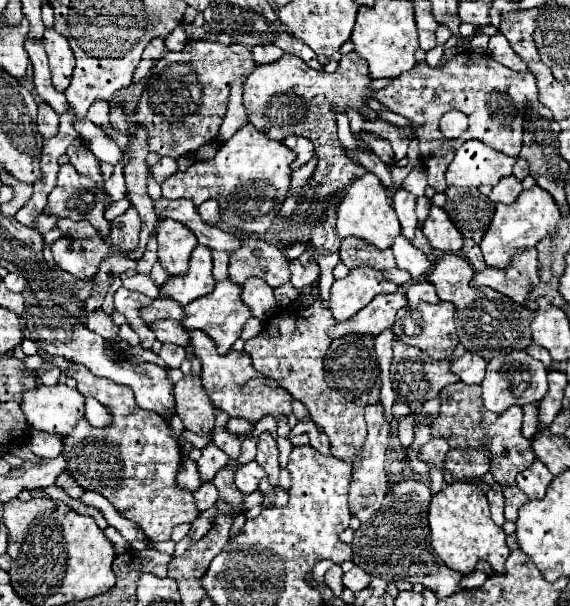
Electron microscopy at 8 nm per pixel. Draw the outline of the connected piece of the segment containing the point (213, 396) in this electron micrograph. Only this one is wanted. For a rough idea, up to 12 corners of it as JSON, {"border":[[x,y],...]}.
{"border":[[190,331],[212,405],[256,425],[292,413],[292,397],[250,355],[220,357]]}

